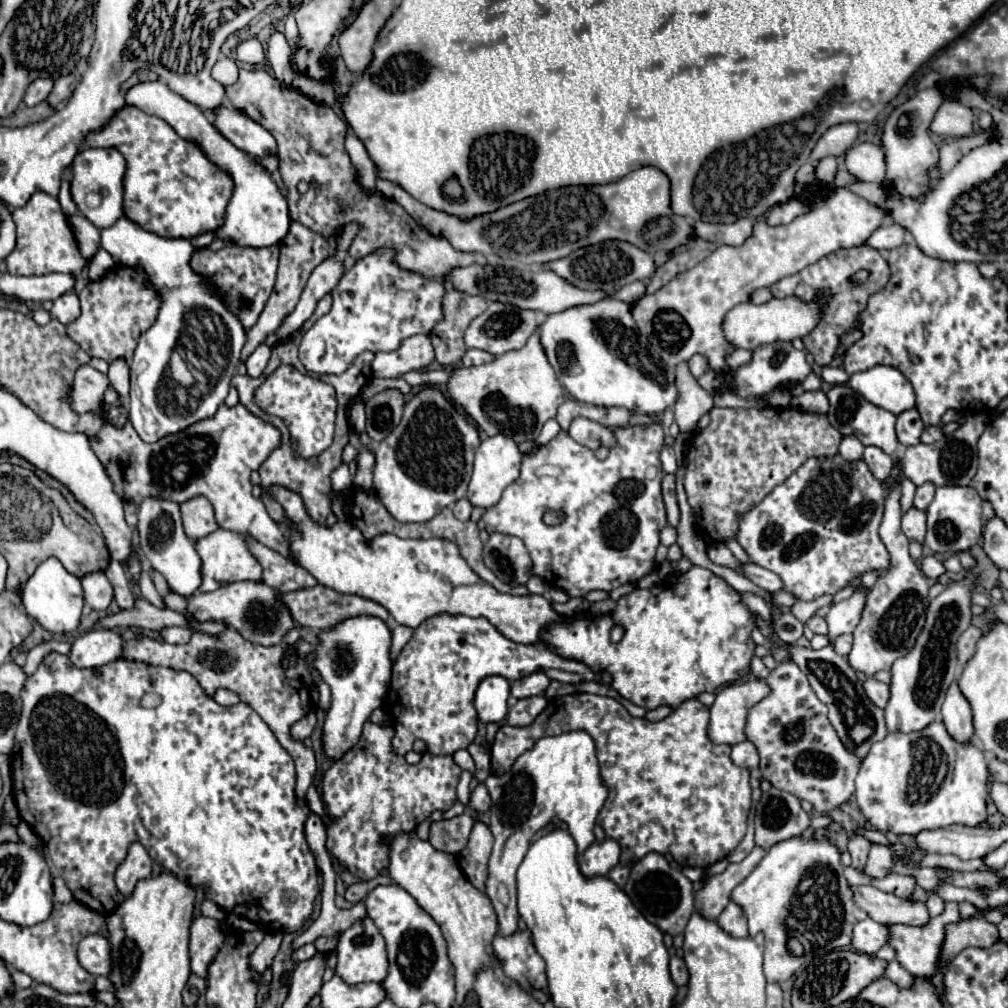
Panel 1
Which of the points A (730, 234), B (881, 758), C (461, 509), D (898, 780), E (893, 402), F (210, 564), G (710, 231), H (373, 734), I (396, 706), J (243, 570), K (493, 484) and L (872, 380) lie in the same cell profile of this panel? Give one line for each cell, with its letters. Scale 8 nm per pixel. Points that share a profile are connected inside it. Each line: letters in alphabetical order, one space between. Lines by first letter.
A G
B D
C
E L
F J
H
I
K

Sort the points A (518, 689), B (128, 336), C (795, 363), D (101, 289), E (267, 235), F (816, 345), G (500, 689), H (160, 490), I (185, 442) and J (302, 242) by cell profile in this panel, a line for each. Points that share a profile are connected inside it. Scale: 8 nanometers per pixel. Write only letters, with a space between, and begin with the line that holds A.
A
B D
C
E
F
G
H I
J

